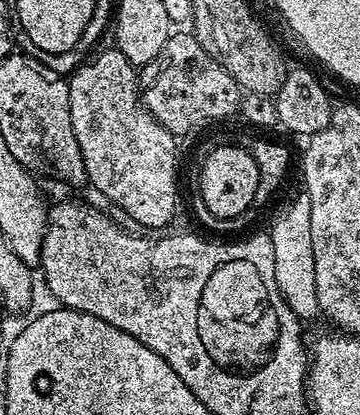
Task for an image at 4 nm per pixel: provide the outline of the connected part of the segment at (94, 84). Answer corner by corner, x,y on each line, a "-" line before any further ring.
116,49
110,51
99,50
91,63
86,63
74,76
69,76
70,92
68,93
68,105
72,113
72,129
76,133
76,141
80,145
80,153
84,157
84,169
86,170
86,178
89,186
95,187
100,194
106,199
111,199
117,210
128,213
128,217
135,224
139,223
142,227
166,227
174,219
174,214
178,211
178,143
171,131
164,129
164,125
160,121
156,121
156,117
152,117
152,113
148,108
142,105
142,96
140,94
140,75
136,70
135,64
128,61
128,57
124,57
124,53
120,53

